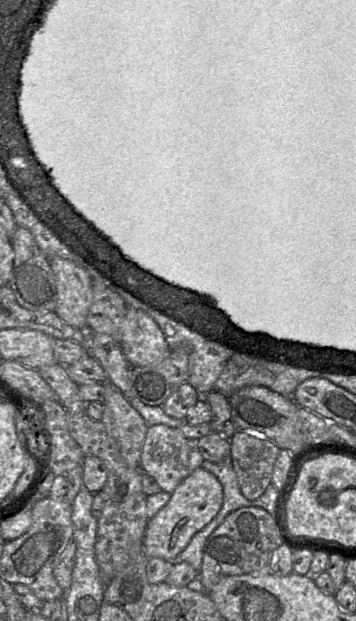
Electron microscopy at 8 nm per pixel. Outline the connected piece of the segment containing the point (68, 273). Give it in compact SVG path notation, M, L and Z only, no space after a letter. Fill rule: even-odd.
M61 257L49 260L56 285L55 312L68 325L86 330L93 280L83 268Z

